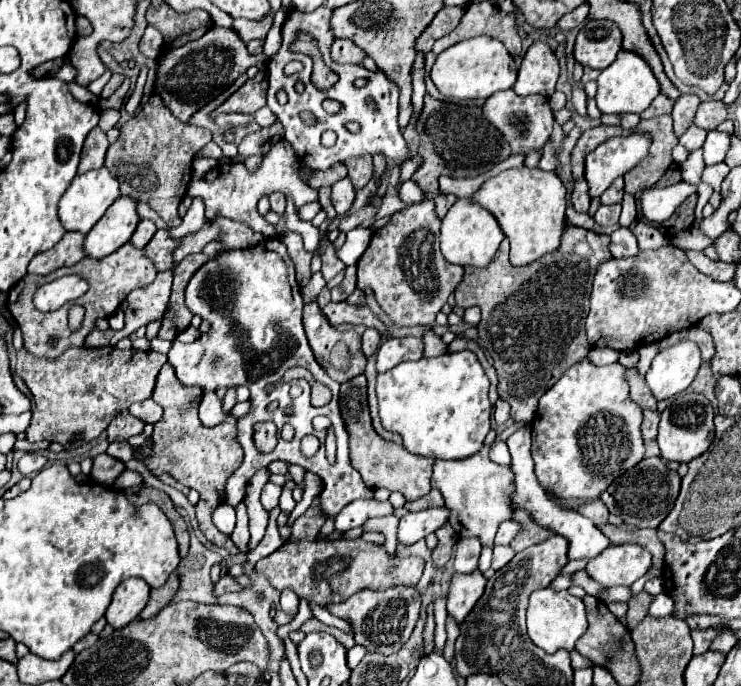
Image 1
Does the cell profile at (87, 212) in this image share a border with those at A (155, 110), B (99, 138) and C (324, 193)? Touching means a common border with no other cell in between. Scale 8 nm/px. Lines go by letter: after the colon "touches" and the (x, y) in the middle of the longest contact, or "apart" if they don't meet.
A: touches (114, 177)
B: touches (90, 169)
C: apart

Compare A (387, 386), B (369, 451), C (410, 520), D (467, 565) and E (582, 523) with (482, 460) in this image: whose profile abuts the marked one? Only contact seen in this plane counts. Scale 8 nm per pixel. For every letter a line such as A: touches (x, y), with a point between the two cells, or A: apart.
A: touches (462, 457)
B: touches (431, 474)
C: touches (450, 513)
D: touches (472, 537)
E: touches (513, 488)

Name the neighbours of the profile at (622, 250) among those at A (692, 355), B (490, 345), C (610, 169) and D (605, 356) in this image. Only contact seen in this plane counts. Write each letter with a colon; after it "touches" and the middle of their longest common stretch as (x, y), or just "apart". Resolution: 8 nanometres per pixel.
A: apart
B: touches (609, 248)
C: apart
D: apart

